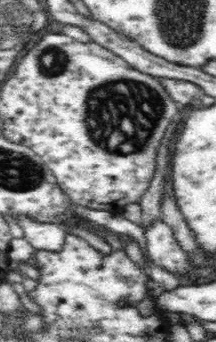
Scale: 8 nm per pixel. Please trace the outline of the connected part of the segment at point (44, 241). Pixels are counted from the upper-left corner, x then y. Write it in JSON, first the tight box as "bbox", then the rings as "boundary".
{"bbox":[18,218,66,254],"boundary":[[[21,218],[18,223],[25,232],[24,240],[27,241],[34,250],[52,252],[53,254],[57,254],[57,252],[63,250],[64,239],[66,237],[62,228],[56,225],[32,222],[32,220],[25,218]]]}

